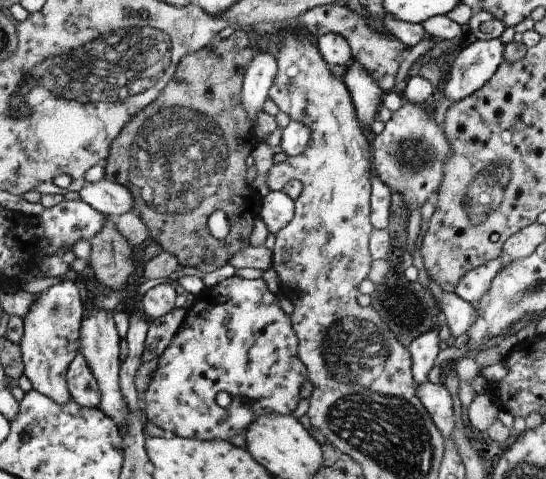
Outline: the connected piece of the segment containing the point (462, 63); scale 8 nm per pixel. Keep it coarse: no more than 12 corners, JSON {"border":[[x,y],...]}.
{"border":[[497,37],[461,49],[442,95],[455,102],[481,89],[504,60]]}

